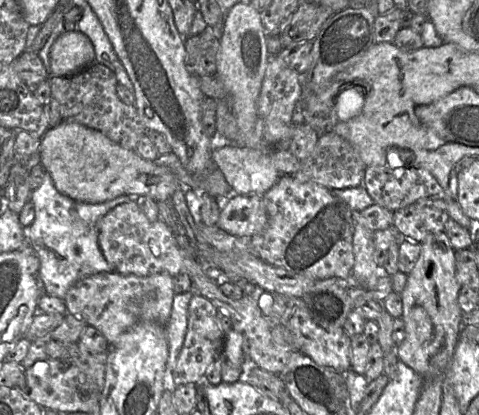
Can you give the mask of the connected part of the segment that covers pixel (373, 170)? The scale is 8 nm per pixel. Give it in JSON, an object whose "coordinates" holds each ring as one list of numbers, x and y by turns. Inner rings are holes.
{"coordinates":[[388,161,384,165,366,168,363,187,373,198,375,204,392,212,405,208,423,198,443,196,441,185,428,170,415,165,391,168]]}

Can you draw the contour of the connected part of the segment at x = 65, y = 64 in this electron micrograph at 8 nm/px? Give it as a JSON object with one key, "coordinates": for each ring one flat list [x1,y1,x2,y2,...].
{"coordinates":[[78,30,65,31,50,50,50,75,71,77,95,63,94,47]]}

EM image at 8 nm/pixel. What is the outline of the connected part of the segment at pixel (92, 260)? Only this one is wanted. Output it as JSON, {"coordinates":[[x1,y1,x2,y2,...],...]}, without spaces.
{"coordinates":[[45,172,40,186,30,196,30,201,35,208,35,219,32,225,26,228,27,244,33,249,40,260,40,278,42,280,42,293,64,299,67,291,77,281,101,272,113,272,113,267,106,261,98,244,98,221,109,211,133,201,127,195,118,196,102,203,85,203,76,201,62,193,54,186,51,176]]}

